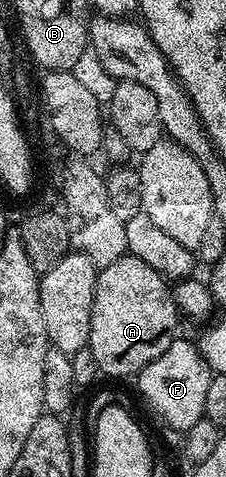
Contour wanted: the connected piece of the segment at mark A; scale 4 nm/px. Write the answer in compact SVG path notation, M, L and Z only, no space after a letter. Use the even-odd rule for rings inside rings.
M131 255L120 256L115 262L100 269L97 274L97 285L93 295L91 306L91 334L89 335L89 349L95 354L97 371L105 376L129 376L136 377L142 368L167 350L171 342L178 335L177 320L179 321L179 309L173 301L173 289L147 262L139 262L139 258Z

